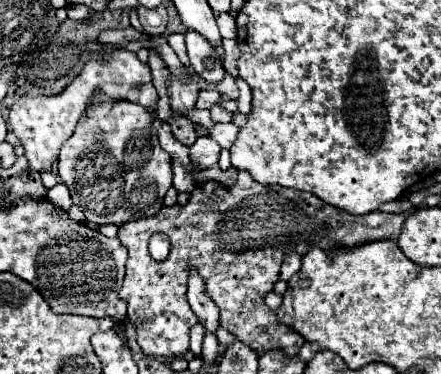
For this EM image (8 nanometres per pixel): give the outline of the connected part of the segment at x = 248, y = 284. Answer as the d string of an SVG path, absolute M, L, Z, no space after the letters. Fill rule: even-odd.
M237 170L237 182L231 186L225 186L217 180L209 180L201 186L197 186L185 206L163 206L159 214L151 218L141 218L135 222L127 222L119 228L117 238L123 242L123 246L129 252L127 270L125 270L125 282L119 292L119 298L127 304L127 318L137 328L137 344L147 356L183 356L189 352L189 330L197 324L195 314L189 308L187 302L187 278L191 270L201 274L205 280L205 290L213 298L213 302L219 306L221 312L221 324L225 330L237 336L245 346L251 346L257 356L263 356L267 352L279 350L287 356L297 356L299 348L305 344L305 340L295 334L289 326L279 324L277 314L267 308L265 296L273 290L273 284L279 280L279 268L283 264L285 254L295 252L299 256L305 256L311 248L319 246L327 252L335 248L357 248L367 242L375 240L397 240L405 214L387 214L387 212L371 212L363 216L347 214L331 204L325 204L313 194L283 188L283 186L263 186L255 182L247 170ZM153 234L167 234L171 240L171 252L165 260L153 260L149 256L147 240Z

